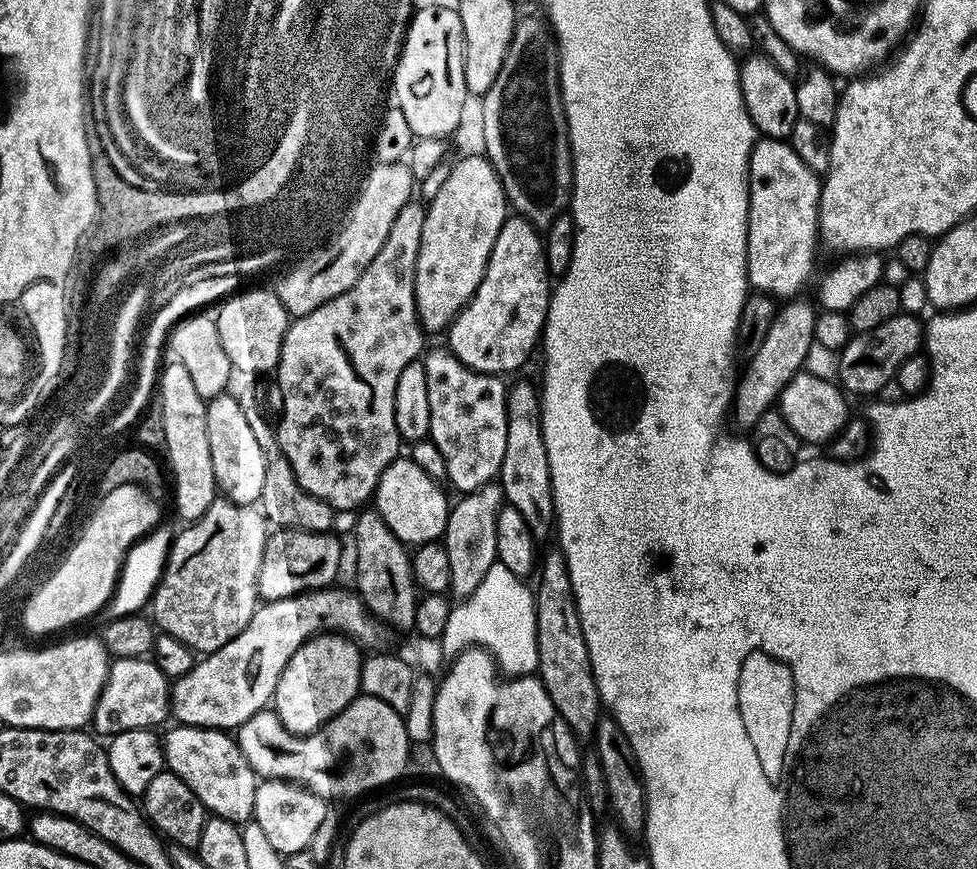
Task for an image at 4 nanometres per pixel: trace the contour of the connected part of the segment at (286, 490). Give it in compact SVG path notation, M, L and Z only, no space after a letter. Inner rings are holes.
M252 392L239 393L238 399L246 420L250 422L250 430L254 430L254 438L258 438L258 446L262 446L262 454L266 458L266 478L262 482L262 494L258 501L269 525L281 528L297 528L303 532L328 532L331 529L334 510L326 502L314 498L298 482L286 454L282 454L282 446L276 440L276 428L264 417L260 404Z

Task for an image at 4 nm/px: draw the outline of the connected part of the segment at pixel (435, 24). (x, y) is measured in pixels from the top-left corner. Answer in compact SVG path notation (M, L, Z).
M455 7L452 8L424 8L413 15L408 31L404 37L404 48L400 58L396 61L396 71L390 81L391 91L396 91L395 103L402 110L407 125L410 126L413 137L438 138L451 137L452 131L460 128L462 118L462 102L470 95L466 86L464 73L464 31L462 18Z

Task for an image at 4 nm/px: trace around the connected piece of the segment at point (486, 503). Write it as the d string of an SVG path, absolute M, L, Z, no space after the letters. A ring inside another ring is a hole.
M499 483L484 484L472 492L463 493L460 501L453 503L448 509L448 521L442 537L442 545L449 559L449 584L451 595L456 598L467 598L474 594L481 585L490 566L497 561L498 546L498 514L505 507L504 491Z

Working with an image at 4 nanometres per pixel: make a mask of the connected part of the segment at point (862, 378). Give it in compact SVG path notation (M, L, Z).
M901 310L897 316L882 322L882 326L874 326L874 330L866 330L865 332L857 332L848 341L846 346L838 354L840 360L836 364L836 368L840 371L838 383L845 393L856 396L872 396L875 392L883 390L887 384L891 385L895 381L898 370L902 366L902 362L906 362L906 358L917 355L921 351L922 345L926 340L926 328L916 316L911 316L908 310Z

